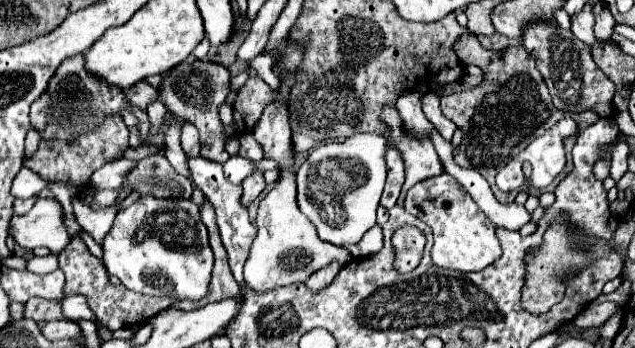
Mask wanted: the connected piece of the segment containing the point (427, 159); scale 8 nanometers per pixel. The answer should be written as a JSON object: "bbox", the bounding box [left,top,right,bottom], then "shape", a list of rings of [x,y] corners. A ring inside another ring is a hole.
{"bbox":[383,107,443,205],"shape":[[[385,107],[383,109],[383,121],[387,123],[387,127],[391,129],[387,133],[387,137],[395,143],[395,147],[403,153],[405,159],[405,183],[400,192],[397,205],[404,205],[404,198],[407,189],[411,189],[411,185],[427,179],[427,177],[435,177],[443,173],[443,165],[439,161],[439,155],[433,149],[433,143],[429,139],[409,139],[403,135],[403,127],[401,127],[401,119],[395,107]]]}

